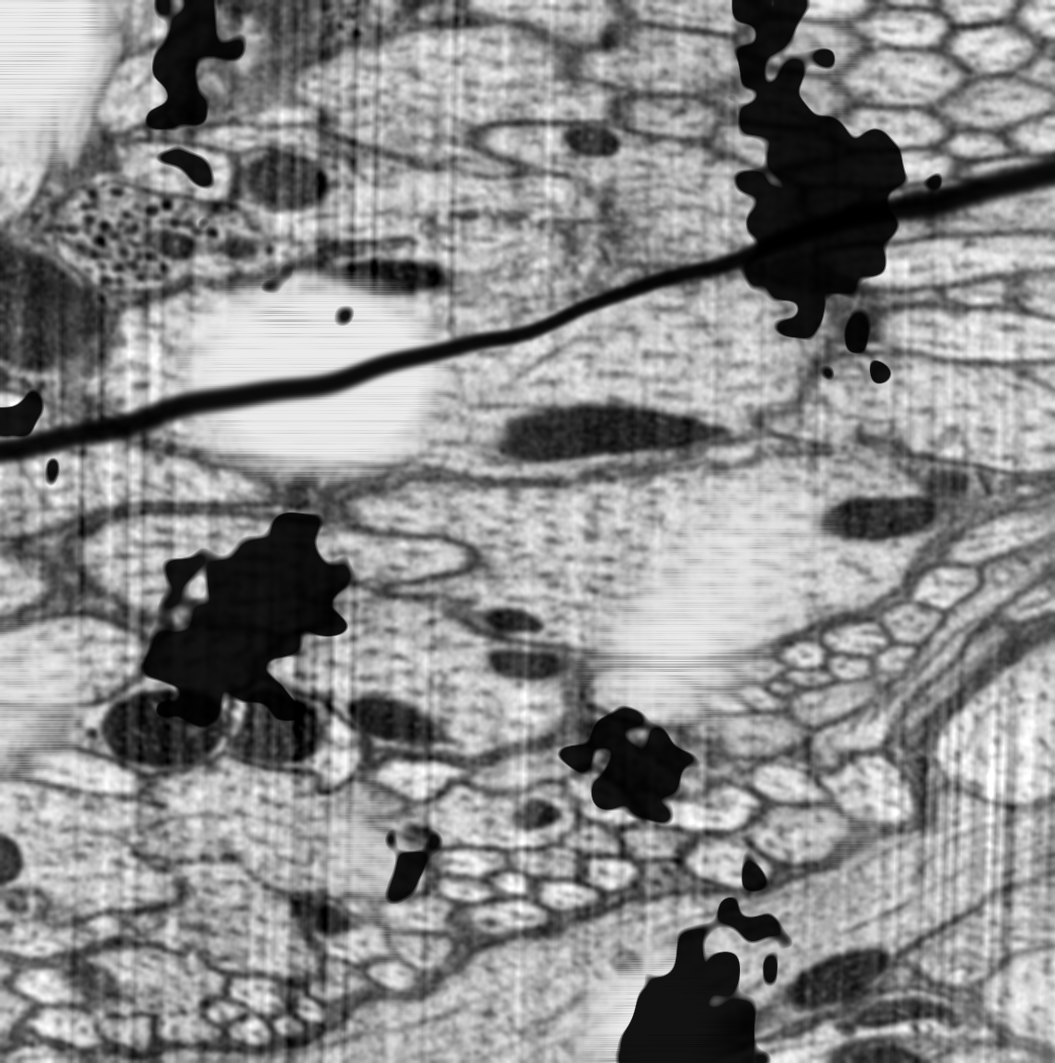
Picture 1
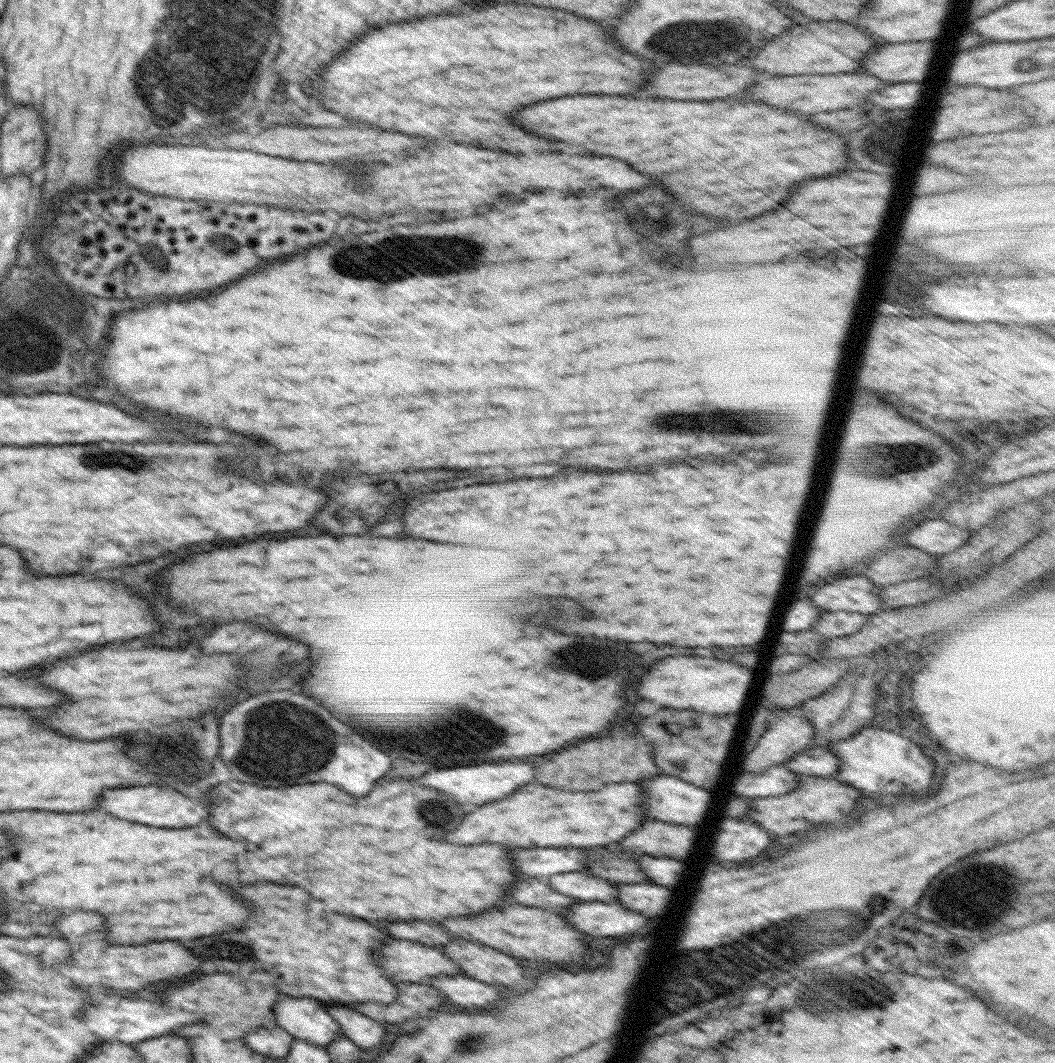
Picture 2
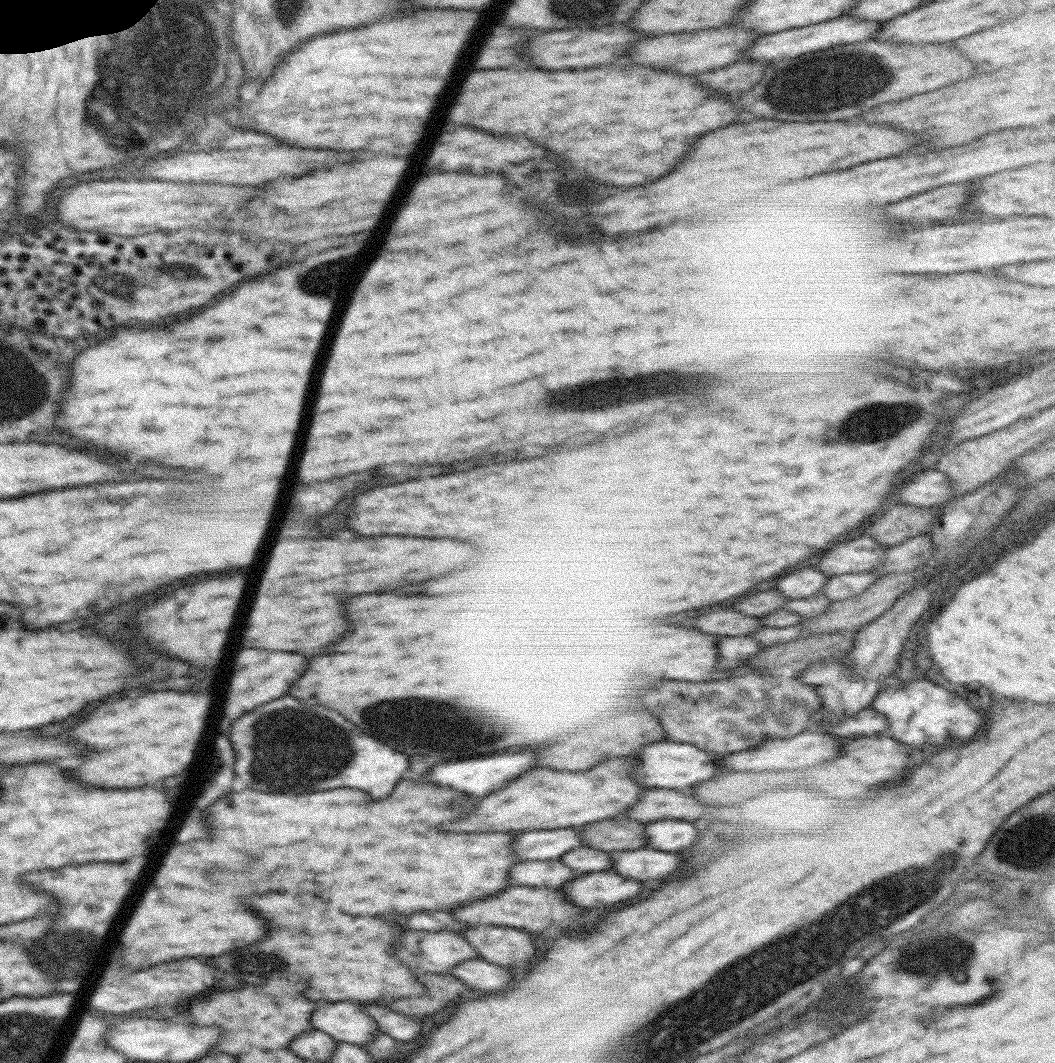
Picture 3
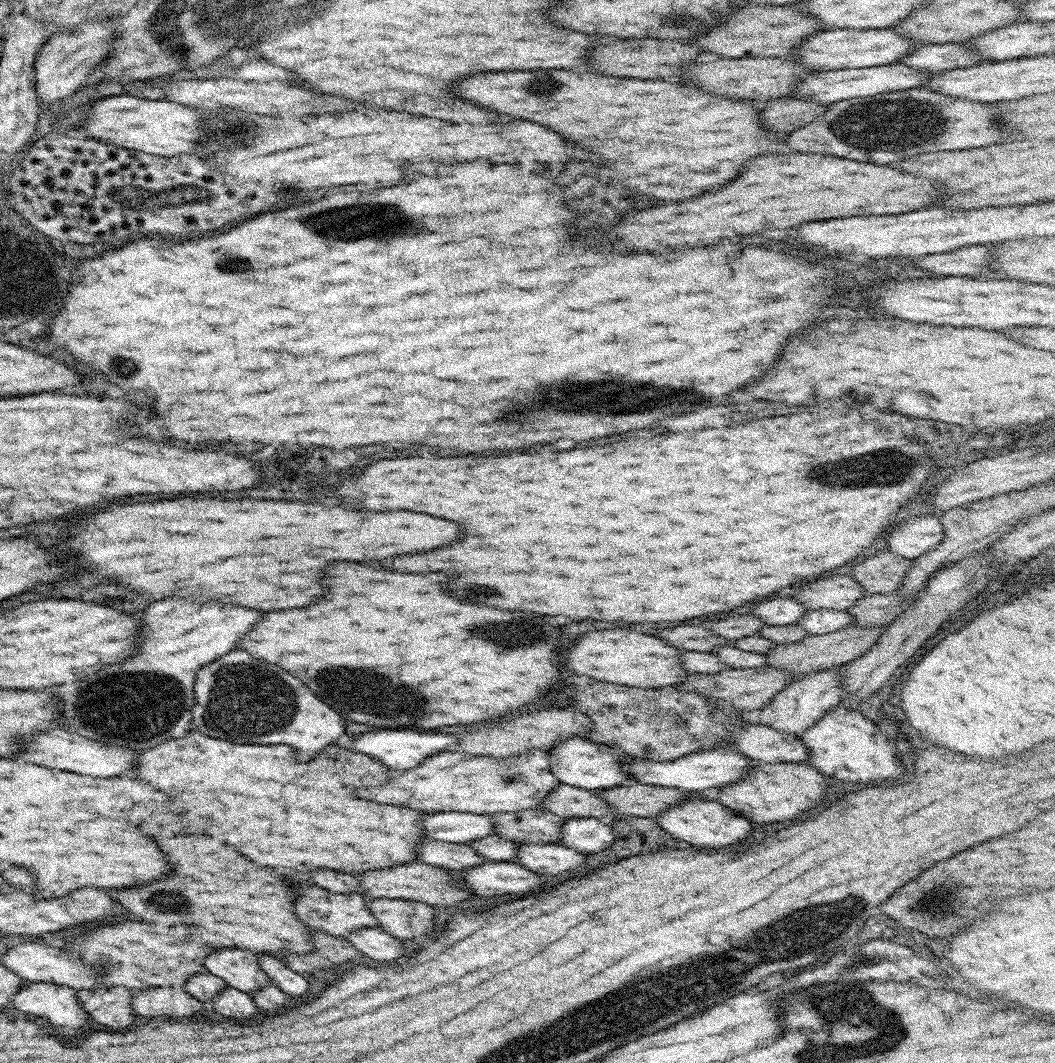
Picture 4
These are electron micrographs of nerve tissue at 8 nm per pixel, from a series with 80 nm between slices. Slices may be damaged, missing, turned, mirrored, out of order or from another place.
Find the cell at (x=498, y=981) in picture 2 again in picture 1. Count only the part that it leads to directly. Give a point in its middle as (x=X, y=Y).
(x=423, y=952)

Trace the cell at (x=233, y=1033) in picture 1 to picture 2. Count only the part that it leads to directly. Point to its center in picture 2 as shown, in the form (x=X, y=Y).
(x=305, y=1058)

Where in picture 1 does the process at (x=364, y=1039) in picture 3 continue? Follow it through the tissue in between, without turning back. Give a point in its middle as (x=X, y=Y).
(x=262, y=994)

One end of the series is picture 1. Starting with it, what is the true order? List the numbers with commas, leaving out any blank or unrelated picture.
1, 4, 3, 2

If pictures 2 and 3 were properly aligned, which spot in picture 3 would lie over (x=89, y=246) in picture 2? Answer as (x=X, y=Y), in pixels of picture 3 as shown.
(x=58, y=288)

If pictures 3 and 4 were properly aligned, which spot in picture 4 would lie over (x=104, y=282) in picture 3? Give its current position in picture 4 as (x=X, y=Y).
(x=135, y=198)

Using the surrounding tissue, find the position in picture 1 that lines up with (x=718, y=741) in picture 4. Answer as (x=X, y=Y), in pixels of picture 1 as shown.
(x=753, y=785)

